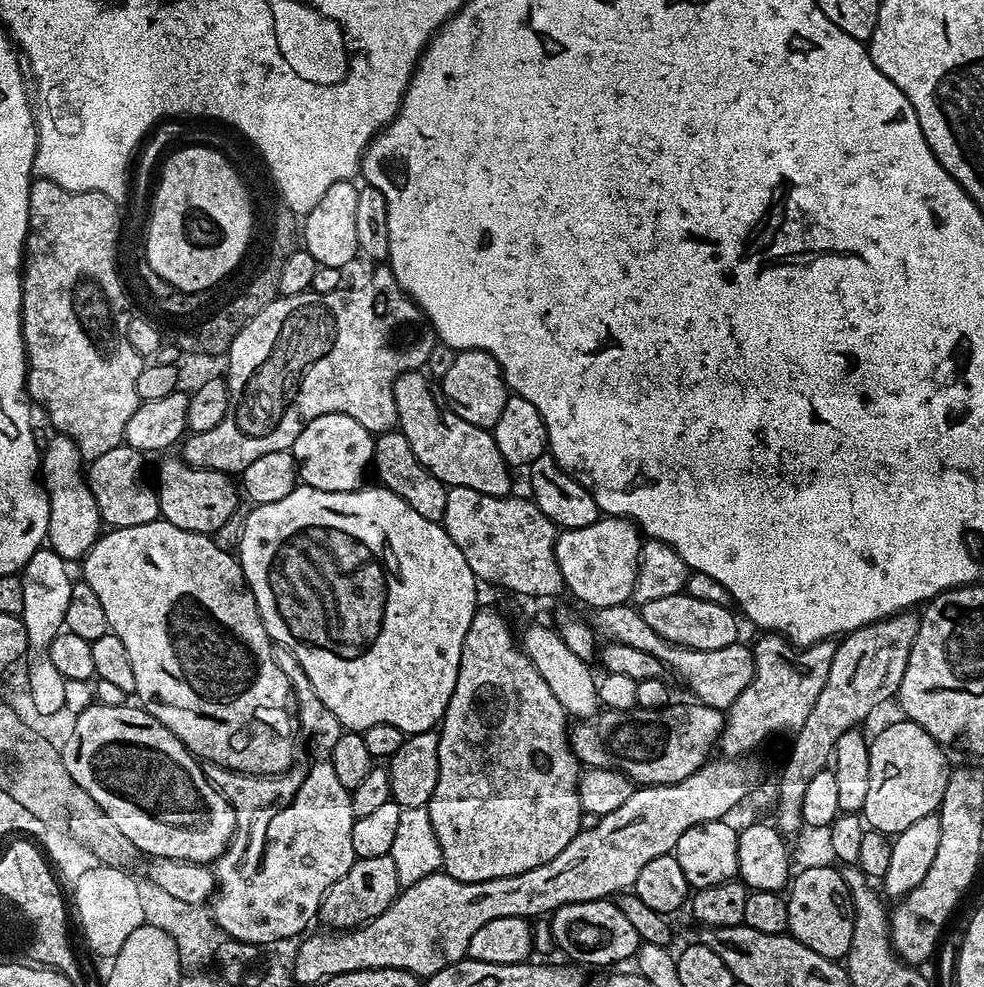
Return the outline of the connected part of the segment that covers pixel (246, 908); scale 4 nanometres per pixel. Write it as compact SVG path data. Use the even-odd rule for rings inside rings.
M273 644L272 653L274 662L288 679L298 724L304 727L306 735L312 736L310 750L319 757L314 760L316 768L309 769L312 771L311 779L306 779L309 786L306 793L301 793L301 797L296 800L295 808L281 813L280 818L268 826L268 830L266 826L247 826L253 833L242 849L245 857L242 870L244 882L226 882L210 904L213 919L228 938L257 946L291 936L299 937L305 931L303 928L319 917L320 903L330 886L334 886L334 882L338 882L338 878L342 878L342 874L346 874L346 870L350 870L357 859L354 842L350 842L350 830L357 816L348 801L349 789L344 788L338 778L334 778L332 764L324 764L321 758L324 754L332 754L332 747L334 742L338 742L342 725L338 718L334 718L332 711L326 710L322 698L318 698L310 678L306 678L306 670L298 666L298 658L294 658L294 654L290 654L290 650L281 644ZM266 832L268 844L264 842ZM259 833L262 833L262 842L258 842ZM254 858L262 858L266 862L250 862Z

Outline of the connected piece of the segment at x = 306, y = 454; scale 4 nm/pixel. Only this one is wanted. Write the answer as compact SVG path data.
M335 412L314 418L314 422L298 434L290 451L298 461L298 476L303 483L323 492L352 492L365 483L364 475L373 467L373 443L373 433L368 432L362 422Z

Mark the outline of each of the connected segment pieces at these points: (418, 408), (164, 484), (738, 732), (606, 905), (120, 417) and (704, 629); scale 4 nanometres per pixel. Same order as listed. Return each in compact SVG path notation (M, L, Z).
M420 370L403 372L392 387L398 431L404 435L406 442L410 442L410 450L414 450L414 458L418 458L418 462L426 466L426 470L430 470L430 474L434 474L434 478L438 478L448 488L466 486L470 490L478 490L478 494L509 495L513 491L511 476L513 473L509 465L505 464L489 429L470 426L466 418L458 418L458 414L454 414L454 410L448 408L443 395L437 389L436 392L432 389L431 382L423 376L424 374Z
M180 458L162 461L160 480L158 476L161 517L182 530L213 534L234 514L238 488L232 485L232 480L233 477L227 472L192 468Z
M780 634L761 637L752 648L756 679L742 690L742 694L738 694L724 717L724 733L720 735L718 748L728 758L747 757L771 736L780 736L783 732L796 733L806 722L810 710L814 710L818 694L822 694L826 674L830 674L830 662L836 653L836 644L832 640L799 649Z
M611 899L591 900L590 902L574 902L562 906L551 913L555 947L564 951L569 961L580 966L588 964L620 964L623 960L631 961L640 951L641 939L638 930L622 914L619 903Z
M39 178L33 179L30 190L30 206L28 207L28 237L24 243L24 267L20 281L22 282L22 306L20 317L22 318L22 334L24 335L24 346L28 353L28 395L37 405L48 411L47 423L62 436L69 436L80 451L85 461L94 458L102 458L114 450L114 446L124 443L126 434L126 422L134 410L138 410L141 400L138 398L138 374L142 374L146 360L145 357L130 346L130 338L126 338L130 311L128 312L128 296L120 285L120 276L116 273L116 239L120 236L120 212L117 201L106 198L101 192L71 192L62 186L58 186L49 180Z
M687 594L657 598L655 602L646 602L639 609L642 619L669 644L676 644L680 648L694 650L722 650L722 646L737 643L736 616L731 607L706 602L702 598L690 598Z

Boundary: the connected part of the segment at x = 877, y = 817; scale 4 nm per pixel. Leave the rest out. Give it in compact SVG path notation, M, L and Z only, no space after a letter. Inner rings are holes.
M897 718L888 724L868 745L870 754L870 787L862 819L873 832L895 834L918 818L933 815L946 794L950 763L945 749L922 726L913 720Z

